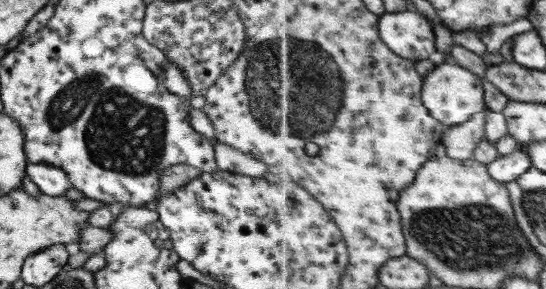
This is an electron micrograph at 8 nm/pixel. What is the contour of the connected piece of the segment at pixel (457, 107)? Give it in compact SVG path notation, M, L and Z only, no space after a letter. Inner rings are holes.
M442 63L424 79L422 103L430 111L430 115L447 128L464 124L470 122L476 113L486 110L484 83L472 71L468 71L456 63Z

